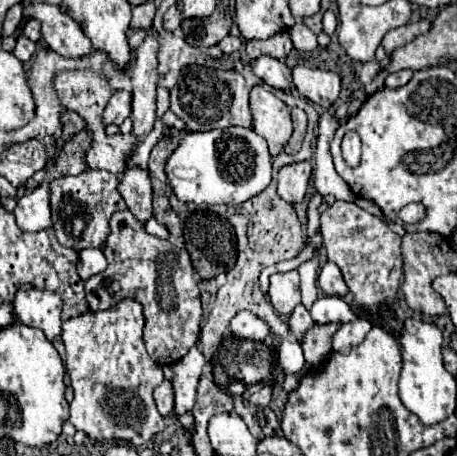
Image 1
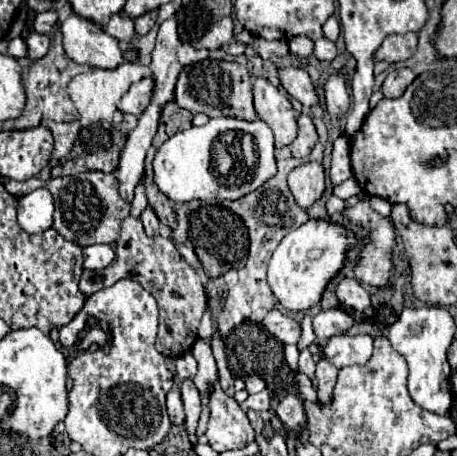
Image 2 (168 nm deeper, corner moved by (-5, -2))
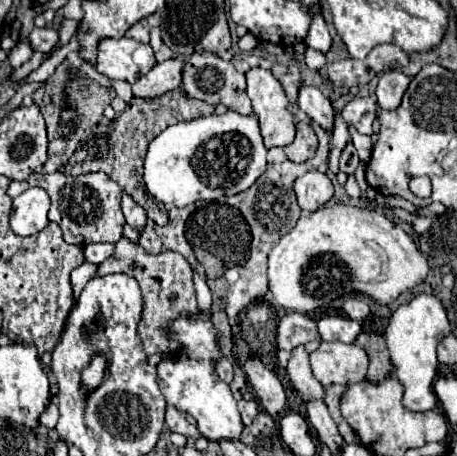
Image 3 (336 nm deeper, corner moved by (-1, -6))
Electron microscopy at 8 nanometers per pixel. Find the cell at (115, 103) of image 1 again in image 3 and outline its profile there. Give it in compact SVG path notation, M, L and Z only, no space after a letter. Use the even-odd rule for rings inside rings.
M167 59L163 63L157 63L147 75L143 75L133 85L133 95L145 97L145 99L155 99L171 89L179 89L181 73L183 73L181 59Z

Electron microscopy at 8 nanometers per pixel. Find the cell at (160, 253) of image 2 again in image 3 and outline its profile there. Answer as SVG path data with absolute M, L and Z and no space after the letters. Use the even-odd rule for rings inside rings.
M121 237L121 241L117 241L117 245L115 245L115 255L99 265L97 275L117 273L117 271L135 277L141 291L143 291L143 319L141 319L143 327L139 327L139 339L141 339L143 351L147 355L153 355L153 353L177 349L177 343L167 339L161 329L169 319L179 317L181 311L197 313L193 269L187 263L187 259L175 251L169 251L169 249L165 249L159 255L149 255L147 251L143 251L143 247L133 245L129 239Z

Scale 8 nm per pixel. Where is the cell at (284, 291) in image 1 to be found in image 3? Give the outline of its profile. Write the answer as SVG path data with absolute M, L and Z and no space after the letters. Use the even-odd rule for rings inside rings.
M353 205L321 207L309 217L301 217L297 225L285 233L269 253L269 291L273 301L283 309L297 313L315 311L317 307L351 293L363 293L375 299L379 305L391 305L403 291L423 283L427 273L427 257L401 229L401 225L389 221L385 215L373 209L361 209Z

